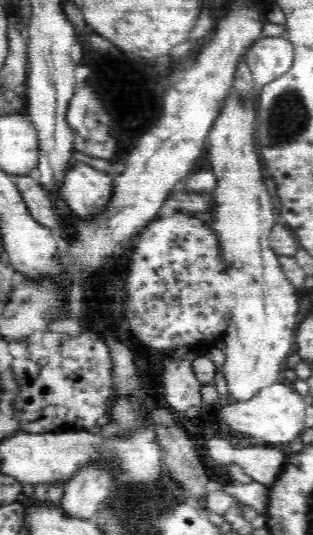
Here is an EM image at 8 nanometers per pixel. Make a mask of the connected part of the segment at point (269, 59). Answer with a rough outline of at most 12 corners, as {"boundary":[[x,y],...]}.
{"boundary":[[285,38],[253,42],[243,60],[260,87],[291,68]]}

